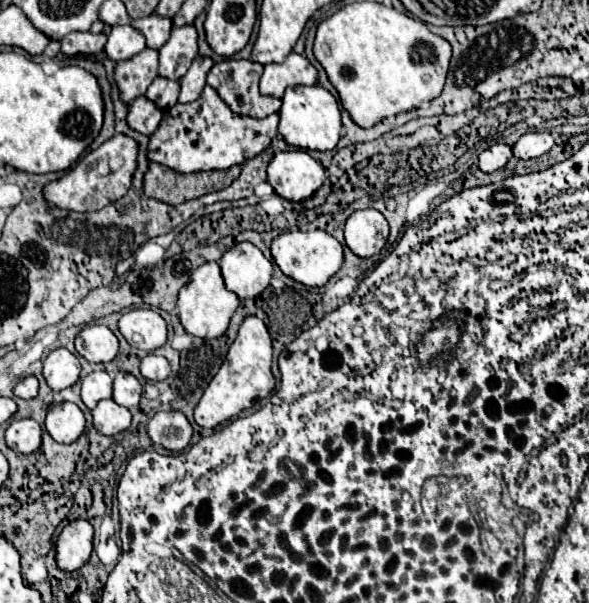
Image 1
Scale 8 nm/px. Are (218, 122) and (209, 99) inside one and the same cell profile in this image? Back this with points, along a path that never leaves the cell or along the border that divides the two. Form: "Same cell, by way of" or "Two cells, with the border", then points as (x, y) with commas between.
Same cell, by way of (220, 118)

